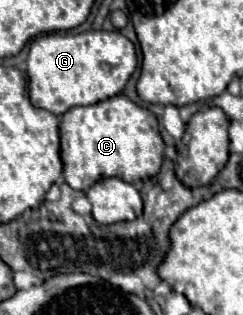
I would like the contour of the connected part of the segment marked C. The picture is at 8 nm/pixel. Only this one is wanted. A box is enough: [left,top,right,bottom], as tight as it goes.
[60,94,164,190]

